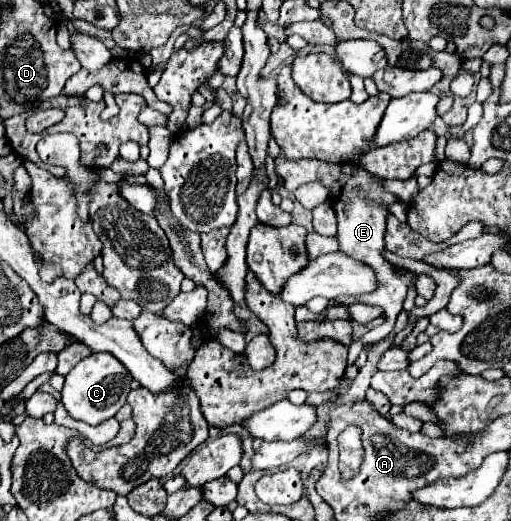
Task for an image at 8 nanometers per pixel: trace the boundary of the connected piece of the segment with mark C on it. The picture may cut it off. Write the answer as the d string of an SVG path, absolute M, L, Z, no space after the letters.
M92 353L90 357L82 359L68 375L62 389L62 403L70 417L84 421L88 425L98 425L118 413L118 409L126 403L126 395L130 391L132 377L124 371L124 365L106 353Z

